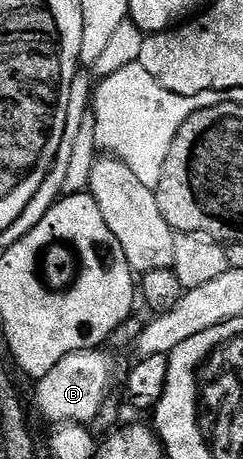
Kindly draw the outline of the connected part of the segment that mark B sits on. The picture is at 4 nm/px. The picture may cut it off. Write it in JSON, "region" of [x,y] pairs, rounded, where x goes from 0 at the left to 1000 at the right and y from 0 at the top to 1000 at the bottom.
{"region":[[[428,763],[292,769],[210,804],[173,826],[148,828],[152,878],[239,924],[325,922],[366,926],[395,915],[416,885],[436,878],[449,832],[465,826],[465,791],[428,773]]]}

